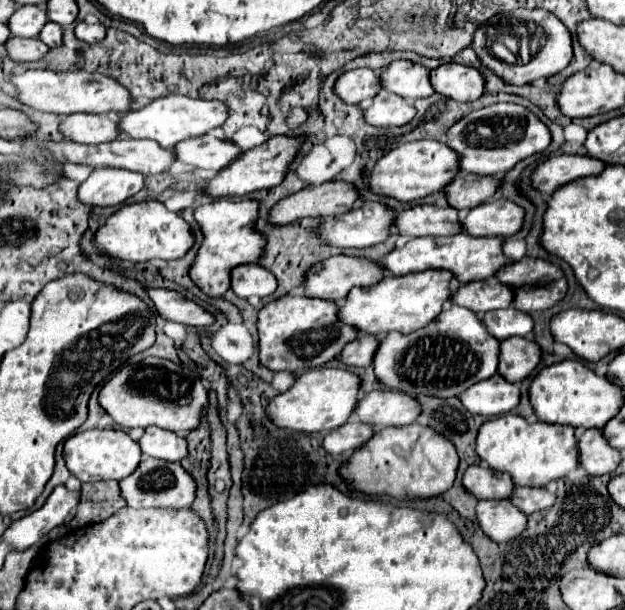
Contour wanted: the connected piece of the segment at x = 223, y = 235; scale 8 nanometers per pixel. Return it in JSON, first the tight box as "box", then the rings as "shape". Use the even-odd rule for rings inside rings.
{"box":[188,198,266,298],"shape":[[[218,198],[194,210],[194,220],[200,224],[204,240],[196,252],[196,258],[188,274],[206,296],[210,298],[224,296],[224,292],[230,288],[230,270],[238,264],[258,260],[266,240],[254,230],[256,218],[258,218],[258,204],[248,198],[238,200],[238,202]]]}

